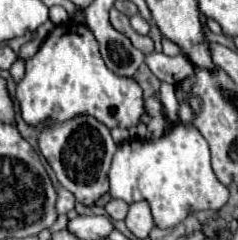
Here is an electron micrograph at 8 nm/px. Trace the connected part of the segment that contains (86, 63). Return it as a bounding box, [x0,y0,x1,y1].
[16,21,144,131]

